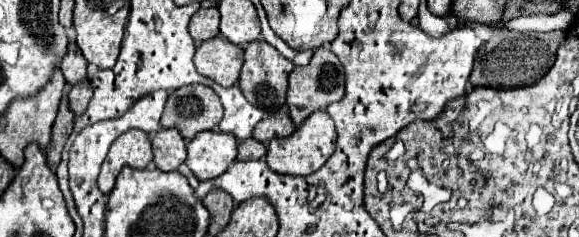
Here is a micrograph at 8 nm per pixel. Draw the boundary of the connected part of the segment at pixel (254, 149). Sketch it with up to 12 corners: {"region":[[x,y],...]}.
{"region":[[251,137],[239,143],[239,161],[265,157],[267,147]]}

